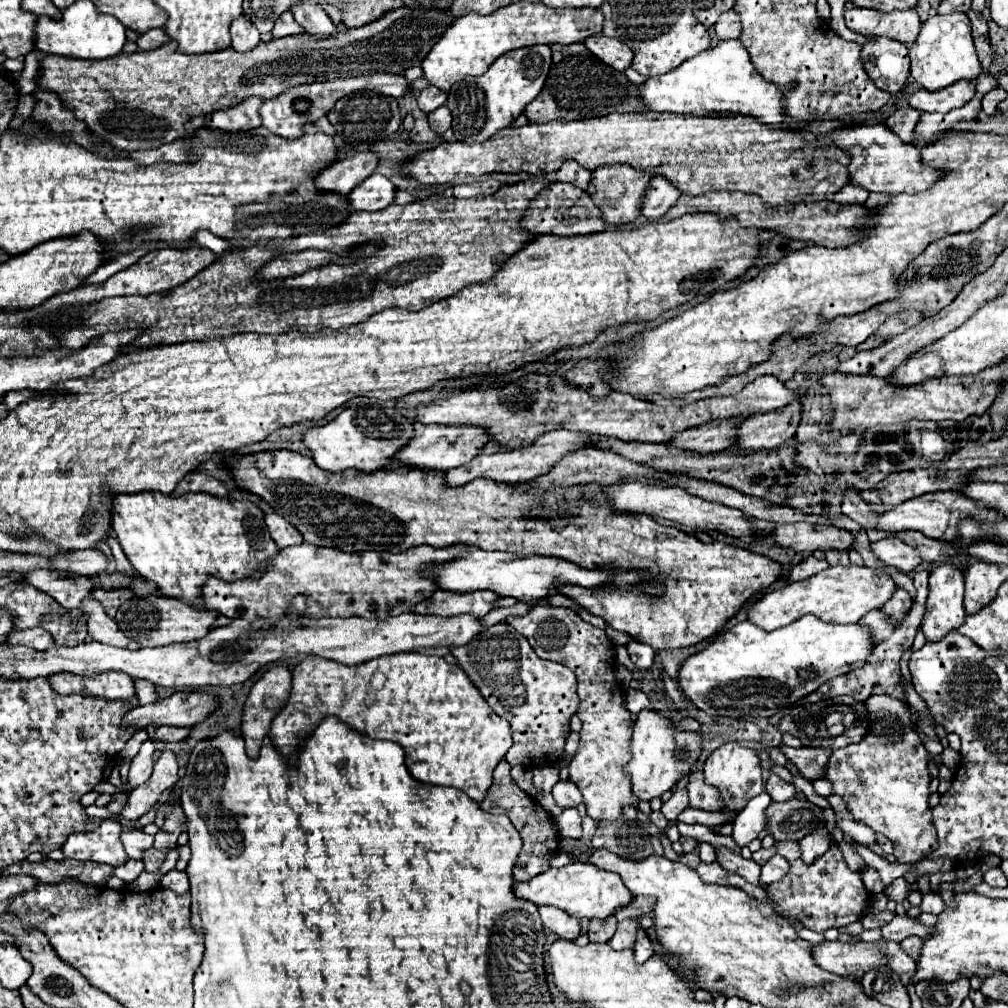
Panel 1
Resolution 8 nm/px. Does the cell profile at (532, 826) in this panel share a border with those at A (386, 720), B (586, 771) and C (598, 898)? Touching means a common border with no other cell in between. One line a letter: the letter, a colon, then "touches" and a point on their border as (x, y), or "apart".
A: touches (492, 779)
B: apart
C: touches (532, 876)

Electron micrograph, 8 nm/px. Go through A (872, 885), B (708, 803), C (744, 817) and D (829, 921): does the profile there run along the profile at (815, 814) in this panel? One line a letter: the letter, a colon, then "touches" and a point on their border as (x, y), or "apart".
A: apart
B: apart
C: touches (766, 814)
D: touches (788, 840)

